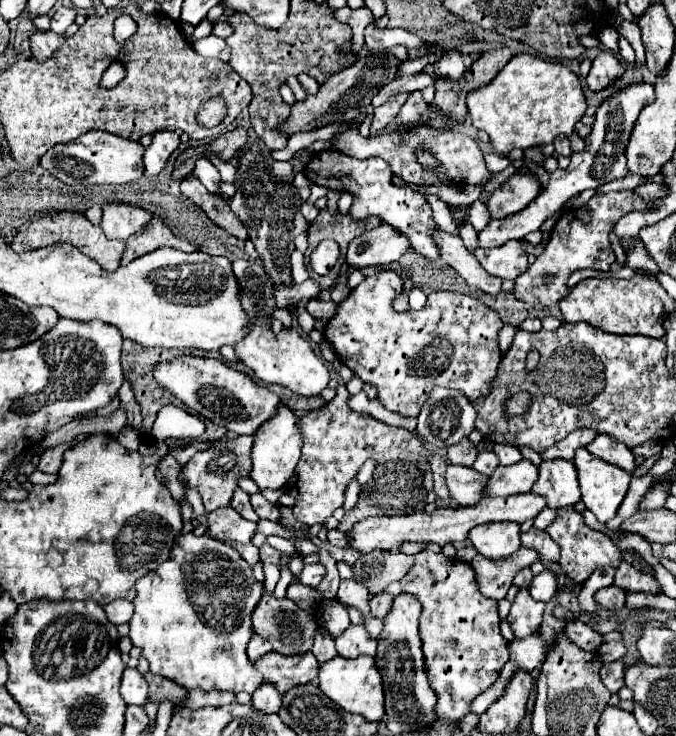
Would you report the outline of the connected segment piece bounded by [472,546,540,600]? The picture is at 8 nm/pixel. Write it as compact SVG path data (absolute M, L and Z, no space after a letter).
M520 546L518 552L504 560L492 560L476 554L472 560L472 568L476 572L476 582L482 594L492 600L502 600L504 592L508 592L508 586L512 586L514 576L536 560L540 560L538 552Z

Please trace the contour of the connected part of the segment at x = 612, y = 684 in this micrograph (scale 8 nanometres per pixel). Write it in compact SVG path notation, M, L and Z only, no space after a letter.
M616 660L616 662L604 664L602 670L600 670L602 682L604 682L604 686L606 686L612 694L616 694L620 688L624 688L624 678L622 678L624 668L626 668L624 662L622 662L622 660Z

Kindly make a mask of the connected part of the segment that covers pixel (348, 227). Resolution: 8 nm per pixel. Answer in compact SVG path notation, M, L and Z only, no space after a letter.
M328 208L320 210L318 218L314 224L310 224L310 230L308 230L308 250L304 252L304 258L306 258L306 264L308 264L308 256L310 252L324 240L324 238L332 238L338 242L340 246L340 260L336 264L336 268L340 268L344 264L344 258L346 258L346 246L352 238L356 238L358 234L362 234L364 230L368 228L374 228L378 226L382 220L378 216L368 216L364 220L356 220L352 218L350 212L342 214L342 212L336 212L336 214L330 214Z

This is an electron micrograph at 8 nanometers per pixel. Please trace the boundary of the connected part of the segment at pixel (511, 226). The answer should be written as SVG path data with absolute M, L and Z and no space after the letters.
M636 82L630 84L618 92L614 92L608 100L604 100L600 104L600 108L596 110L594 116L594 124L592 124L592 132L586 138L586 150L584 152L574 152L570 158L570 166L566 170L554 170L550 174L550 182L548 186L526 206L526 210L520 210L518 214L510 214L508 218L498 218L492 220L480 234L478 234L478 242L482 248L494 248L494 246L502 246L508 240L514 238L524 238L528 232L534 232L542 226L542 222L552 216L554 212L558 212L572 196L592 188L596 190L598 186L616 180L616 178L626 178L628 176L628 168L626 168L626 146L630 140L630 134L634 130L636 118L640 114L640 110L646 104L652 104L656 98L654 86L648 82Z

